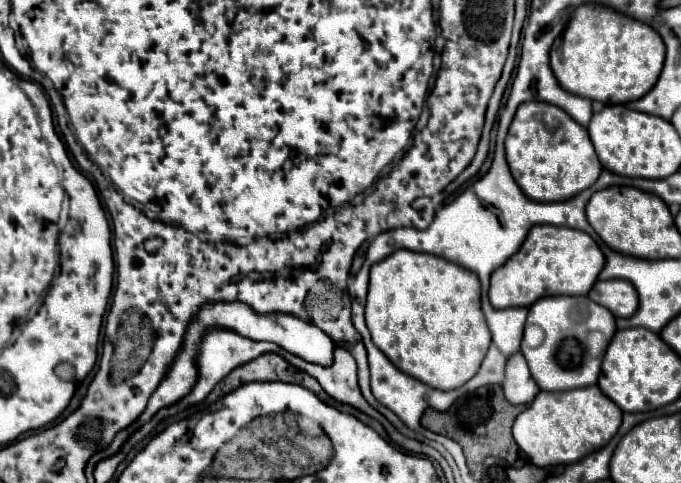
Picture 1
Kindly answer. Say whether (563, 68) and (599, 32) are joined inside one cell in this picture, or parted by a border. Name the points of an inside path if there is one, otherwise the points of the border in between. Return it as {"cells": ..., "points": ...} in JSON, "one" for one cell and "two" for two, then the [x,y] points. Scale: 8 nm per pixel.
{"cells":"one","points":[[576,49]]}

